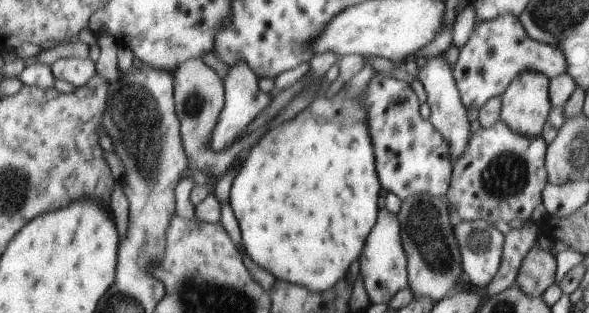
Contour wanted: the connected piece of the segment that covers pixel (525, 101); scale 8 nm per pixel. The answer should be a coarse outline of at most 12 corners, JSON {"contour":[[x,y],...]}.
{"contour":[[518,73],[502,93],[500,119],[532,137],[552,105],[550,79]]}

